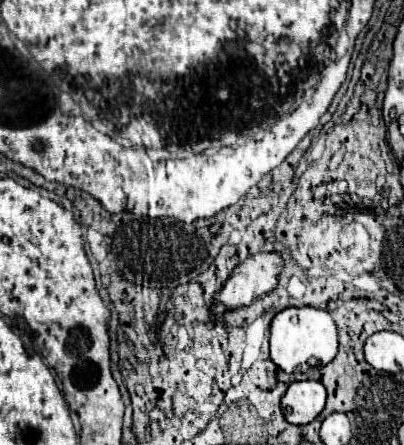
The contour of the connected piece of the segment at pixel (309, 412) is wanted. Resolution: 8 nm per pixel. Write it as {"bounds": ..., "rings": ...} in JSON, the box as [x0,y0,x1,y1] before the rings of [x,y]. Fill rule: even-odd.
{"bounds":[281,381,327,425],"rings":[[[297,381],[291,383],[281,399],[283,415],[293,425],[307,425],[323,411],[327,391],[319,381]]]}

